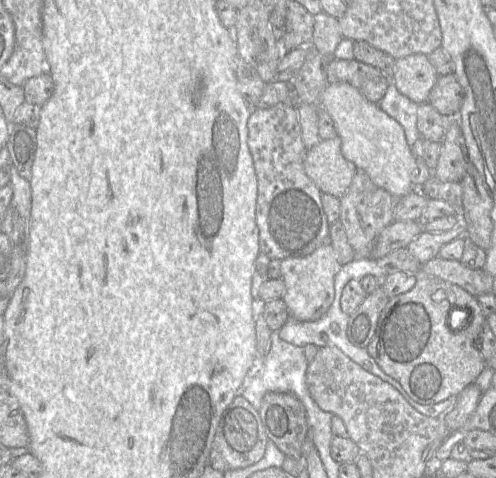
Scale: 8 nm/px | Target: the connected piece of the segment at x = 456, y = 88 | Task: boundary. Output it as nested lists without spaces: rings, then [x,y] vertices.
[[[448,74],[438,77],[427,103],[446,119],[457,119],[463,100],[464,92],[460,83],[454,74]]]

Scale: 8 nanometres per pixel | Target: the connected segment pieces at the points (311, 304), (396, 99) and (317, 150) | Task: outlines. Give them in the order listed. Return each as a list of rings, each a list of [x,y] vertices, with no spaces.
[[[329,242],[307,256],[288,257],[280,261],[281,279],[285,285],[281,299],[288,309],[290,318],[298,321],[315,321],[328,311],[334,300],[334,281],[339,267]]]
[[[390,82],[379,108],[395,119],[404,129],[410,147],[421,137],[417,129],[417,110],[419,104],[402,95],[393,82]]]
[[[337,135],[320,140],[306,151],[304,170],[322,193],[341,199],[358,169],[343,157],[341,139]]]

